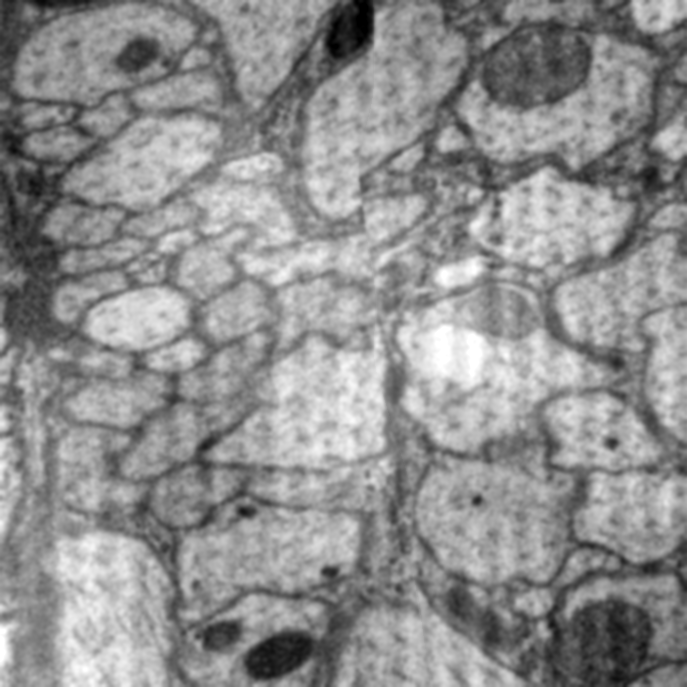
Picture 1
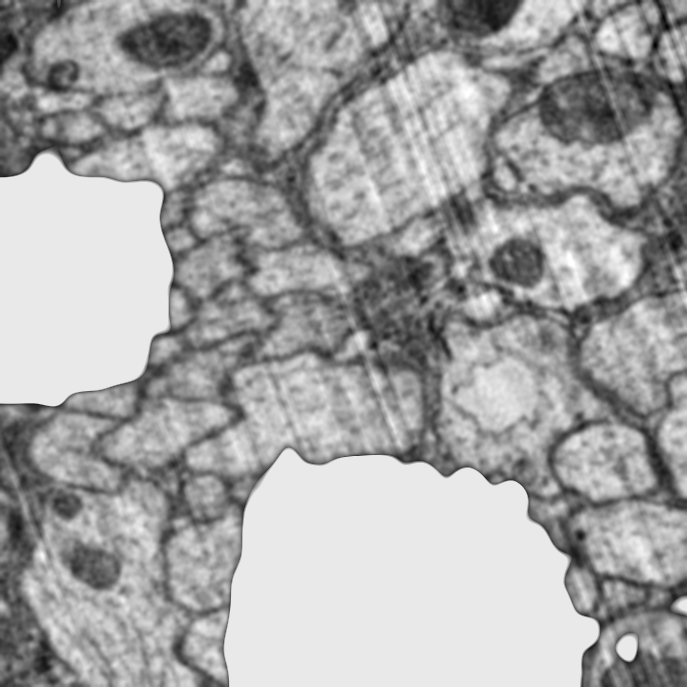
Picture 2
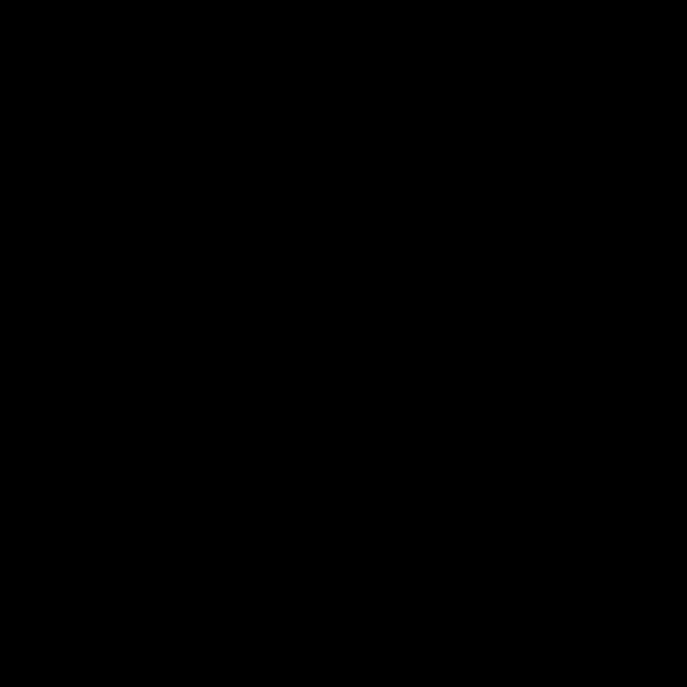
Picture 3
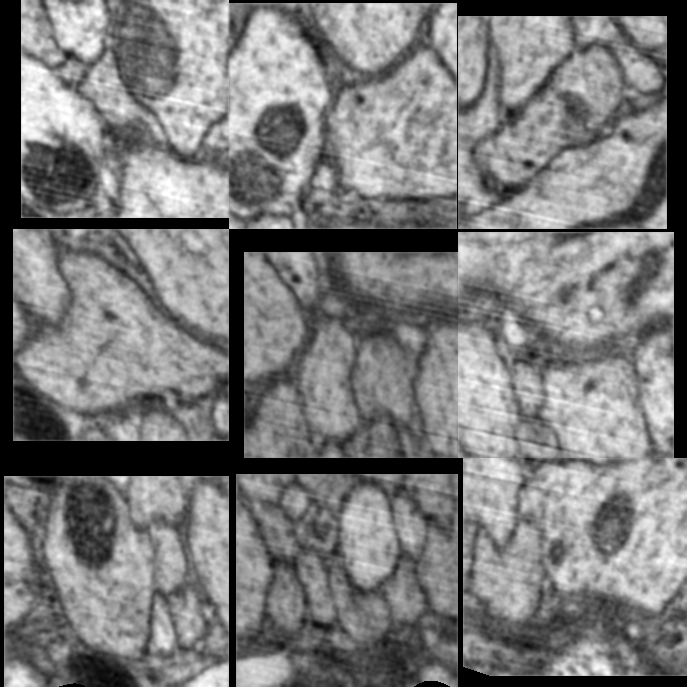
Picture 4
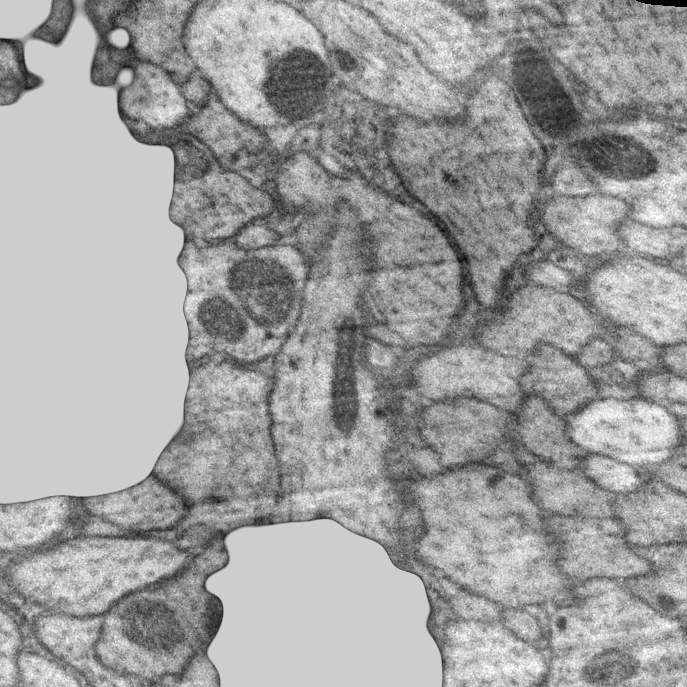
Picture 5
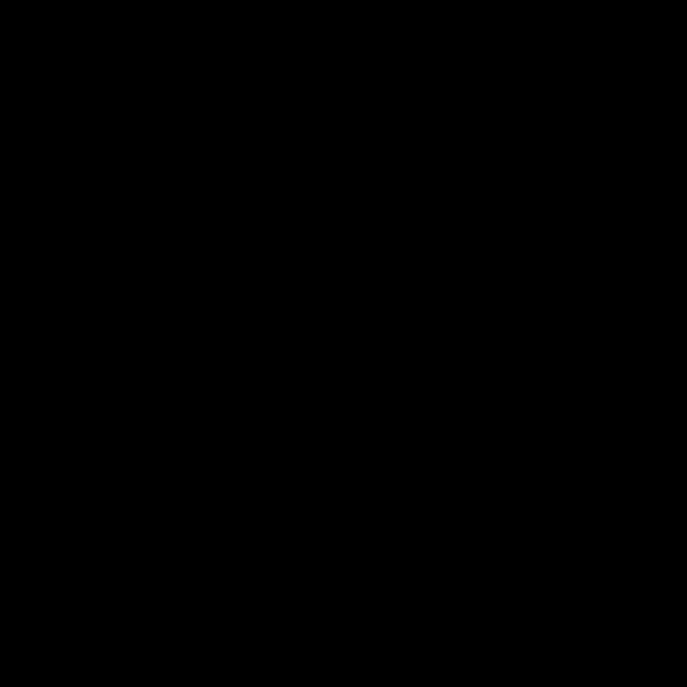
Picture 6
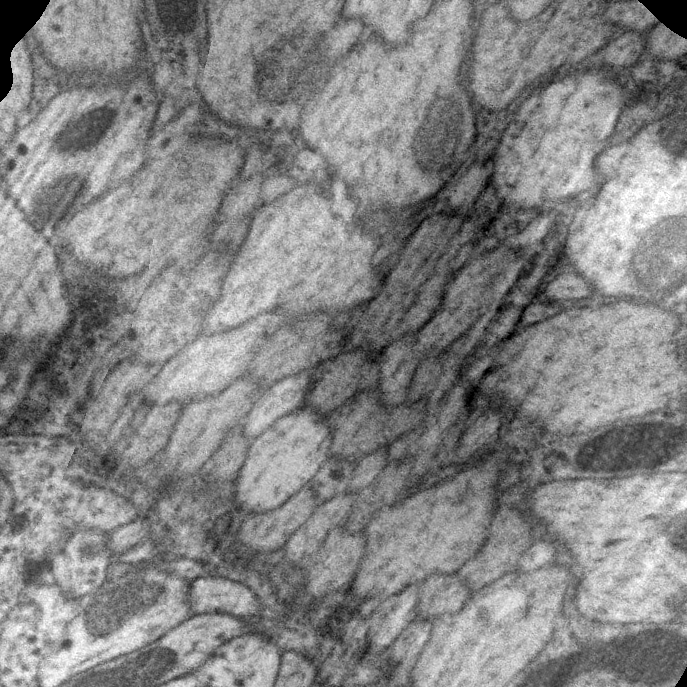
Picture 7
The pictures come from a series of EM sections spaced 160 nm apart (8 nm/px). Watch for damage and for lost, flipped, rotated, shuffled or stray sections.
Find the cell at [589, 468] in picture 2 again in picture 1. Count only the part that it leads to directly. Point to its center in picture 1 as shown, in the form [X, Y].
[587, 430]

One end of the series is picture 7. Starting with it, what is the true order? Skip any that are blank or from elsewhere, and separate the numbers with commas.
7, 1, 2, 4, 5

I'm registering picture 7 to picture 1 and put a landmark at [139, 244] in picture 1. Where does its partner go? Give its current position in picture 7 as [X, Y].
[323, 522]

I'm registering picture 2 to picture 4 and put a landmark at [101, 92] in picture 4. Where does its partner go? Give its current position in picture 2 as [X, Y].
[545, 63]

